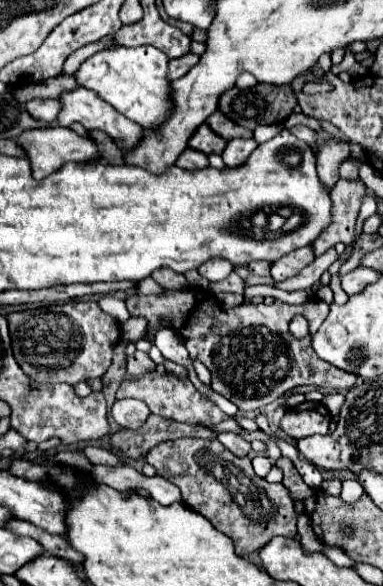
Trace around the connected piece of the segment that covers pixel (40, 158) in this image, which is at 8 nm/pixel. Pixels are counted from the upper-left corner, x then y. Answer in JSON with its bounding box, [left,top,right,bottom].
[16,126,98,180]

